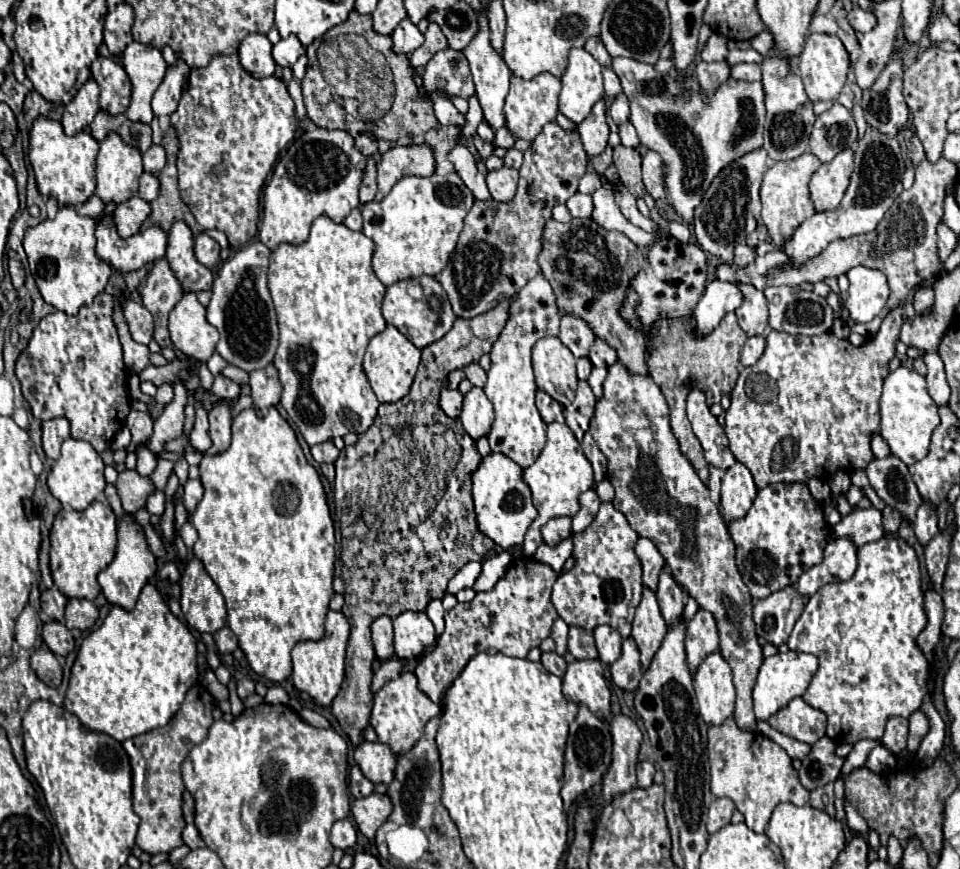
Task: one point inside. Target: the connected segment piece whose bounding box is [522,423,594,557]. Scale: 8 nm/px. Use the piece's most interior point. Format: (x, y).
(561, 472)

